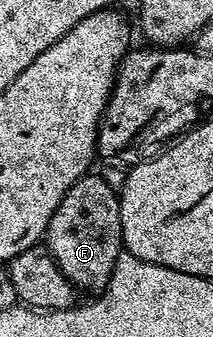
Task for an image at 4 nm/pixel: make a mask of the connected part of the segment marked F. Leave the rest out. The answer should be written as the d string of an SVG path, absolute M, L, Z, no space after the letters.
M88 174L78 180L73 187L61 198L61 206L53 214L45 233L45 247L51 257L57 262L61 274L76 289L91 294L102 293L115 272L115 263L119 260L120 252L124 251L123 235L121 234L121 214L119 213L119 198L116 189L111 189L101 177Z

